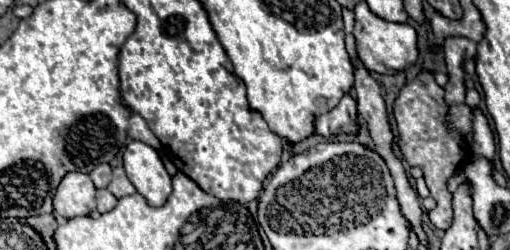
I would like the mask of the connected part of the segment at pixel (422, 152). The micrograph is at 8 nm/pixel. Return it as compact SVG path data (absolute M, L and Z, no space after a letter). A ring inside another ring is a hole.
M422 72L414 78L414 82L406 84L398 98L394 100L394 118L400 136L400 152L410 166L418 166L424 172L426 186L430 194L436 198L438 206L428 212L432 224L440 230L450 228L452 224L452 194L446 190L446 180L454 174L460 162L460 146L456 138L442 124L442 116L446 114L444 90L436 84L432 72Z

